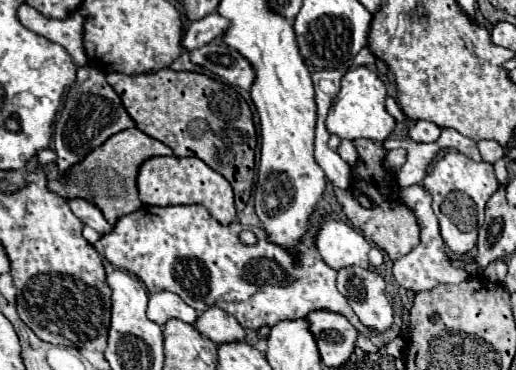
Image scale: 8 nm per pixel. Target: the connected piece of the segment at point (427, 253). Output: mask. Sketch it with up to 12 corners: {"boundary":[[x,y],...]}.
{"boundary":[[420,185],[400,191],[420,225],[420,245],[394,261],[400,287],[420,293],[462,283],[450,265],[432,197]]}

